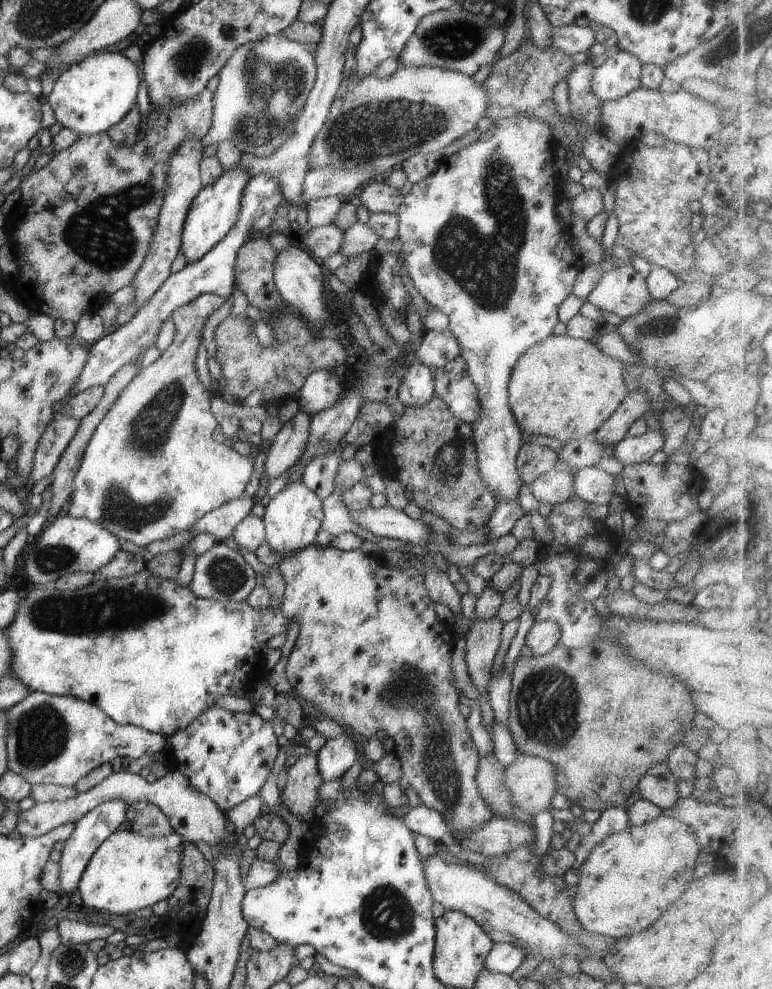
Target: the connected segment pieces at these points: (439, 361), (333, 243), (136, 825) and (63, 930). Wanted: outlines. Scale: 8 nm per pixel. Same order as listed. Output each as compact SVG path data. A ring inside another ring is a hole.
M449 329L426 331L417 346L418 360L430 368L444 366L460 354L461 346Z
M334 223L306 229L297 235L299 243L319 262L339 252L343 241L343 231Z
M135 802L126 811L126 820L130 822L130 830L146 838L160 838L174 833L168 817L149 802Z
M57 915L58 926L57 931L59 932L61 942L64 944L68 943L86 943L90 944L92 941L104 940L118 931L110 925L95 925L78 923L76 921L61 920L60 916Z

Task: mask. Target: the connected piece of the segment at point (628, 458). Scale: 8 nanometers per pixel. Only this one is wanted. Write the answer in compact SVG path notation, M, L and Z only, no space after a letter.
M646 431L644 434L631 437L625 436L614 444L611 456L620 460L624 466L634 462L646 463L663 447L664 437L659 431Z

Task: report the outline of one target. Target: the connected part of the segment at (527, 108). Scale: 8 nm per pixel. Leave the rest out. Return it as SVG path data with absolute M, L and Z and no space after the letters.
M525 29L523 38L520 45L508 56L498 59L491 69L488 78L481 84L482 88L487 92L487 106L486 116L489 118L508 118L513 117L515 114L528 113L532 116L532 120L537 123L541 123L545 126L550 126L554 129L554 134L562 134L562 132L578 132L575 126L574 120L570 124L565 124L563 118L558 114L556 110L556 104L552 96L554 92L554 86L562 78L566 78L567 74L574 68L574 62L572 57L561 50L555 49L554 47L542 47L538 48L534 41L529 35L529 30Z

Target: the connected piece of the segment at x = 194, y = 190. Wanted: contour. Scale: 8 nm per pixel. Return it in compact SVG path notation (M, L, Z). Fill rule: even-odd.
M190 137L169 158L167 185L165 186L163 205L157 218L157 227L150 241L146 260L131 282L135 290L135 303L138 309L149 301L149 298L171 275L170 266L176 260L178 252L180 252L182 229L186 215L190 210L192 201L203 189L200 172L203 151L204 147L201 145L201 139Z

